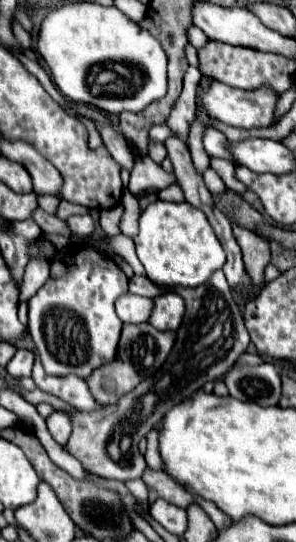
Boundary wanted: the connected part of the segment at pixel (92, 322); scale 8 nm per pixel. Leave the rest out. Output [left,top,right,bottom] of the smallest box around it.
[29,247,129,379]

